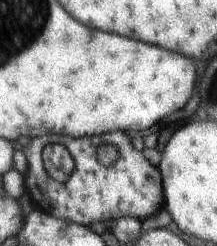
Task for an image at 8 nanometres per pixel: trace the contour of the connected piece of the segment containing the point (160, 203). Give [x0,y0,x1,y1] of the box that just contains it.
[23,131,167,225]

